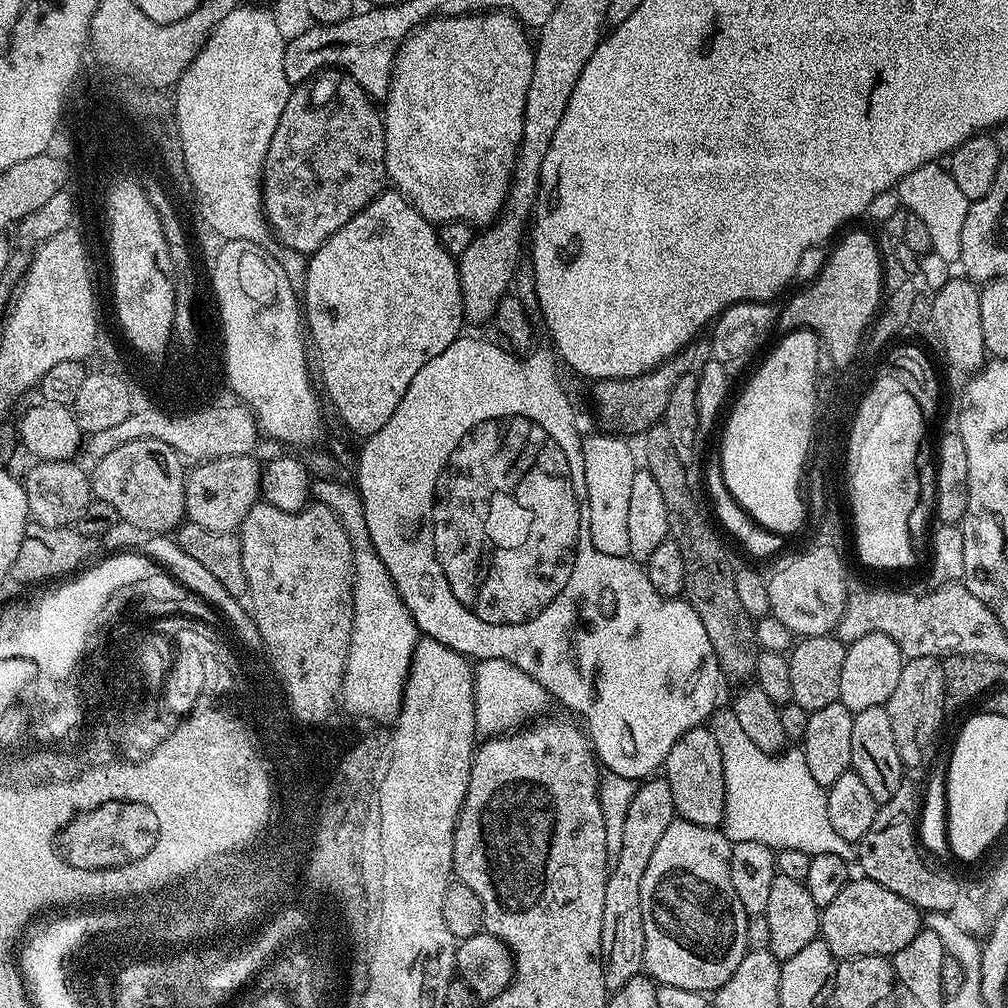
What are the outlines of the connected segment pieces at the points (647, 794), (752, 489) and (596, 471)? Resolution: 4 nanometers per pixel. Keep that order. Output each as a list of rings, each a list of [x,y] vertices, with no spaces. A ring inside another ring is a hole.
[[[663,778],[645,779],[636,789],[630,810],[626,810],[621,853],[611,865],[606,882],[606,906],[602,910],[602,974],[609,990],[626,986],[626,982],[641,975],[644,968],[646,938],[642,926],[642,874],[646,874],[646,866],[650,866],[650,857],[666,826],[675,819],[676,807],[668,781]]]
[[[801,334],[800,336],[788,336],[785,340],[782,336],[775,341],[772,348],[772,353],[765,358],[760,364],[760,369],[753,374],[748,380],[748,385],[745,386],[744,391],[741,391],[736,396],[740,401],[739,406],[731,405],[734,412],[732,416],[732,425],[726,426],[726,442],[724,444],[724,481],[730,490],[730,494],[734,494],[734,498],[739,504],[755,520],[760,523],[763,528],[769,528],[771,532],[780,533],[781,537],[788,538],[791,532],[799,533],[801,526],[798,524],[800,518],[800,500],[797,499],[796,493],[796,472],[800,472],[800,460],[804,460],[804,444],[808,444],[808,424],[812,420],[812,367],[814,367],[814,342],[812,337],[807,337]]]
[[[600,432],[597,436],[583,437],[580,449],[586,474],[586,498],[590,518],[590,538],[602,554],[628,556],[630,537],[626,527],[630,506],[630,485],[638,470],[638,460],[632,457],[632,448],[620,436],[607,436]]]

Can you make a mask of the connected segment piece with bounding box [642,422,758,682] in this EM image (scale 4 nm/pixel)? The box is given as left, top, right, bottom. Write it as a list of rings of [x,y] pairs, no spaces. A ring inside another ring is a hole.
[[[663,423],[654,424],[651,428],[643,433],[642,439],[644,439],[644,460],[642,456],[643,467],[650,474],[654,474],[654,478],[658,481],[658,487],[662,489],[662,499],[666,502],[666,514],[668,515],[668,523],[670,525],[670,539],[678,546],[678,550],[682,550],[682,566],[686,568],[686,578],[684,579],[684,590],[683,595],[686,597],[688,604],[696,613],[698,618],[702,618],[702,626],[706,626],[706,634],[710,638],[710,646],[714,646],[714,654],[718,658],[718,666],[720,667],[721,673],[725,677],[728,676],[732,680],[740,680],[736,682],[748,682],[755,677],[756,674],[756,653],[758,651],[758,645],[756,643],[756,626],[754,620],[751,616],[748,616],[746,609],[742,606],[741,599],[738,598],[737,587],[735,585],[735,576],[737,569],[732,566],[731,562],[728,561],[728,556],[724,553],[724,544],[719,540],[718,537],[712,533],[713,525],[707,524],[704,521],[704,516],[702,513],[696,509],[696,500],[692,497],[694,494],[694,488],[688,484],[687,470],[683,468],[682,463],[679,462],[678,450],[674,450],[674,442],[670,442],[670,430],[666,430],[663,426]]]

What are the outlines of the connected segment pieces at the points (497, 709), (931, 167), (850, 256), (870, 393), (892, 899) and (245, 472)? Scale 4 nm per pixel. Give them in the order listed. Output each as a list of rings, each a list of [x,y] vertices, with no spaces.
[[[490,658],[475,665],[474,702],[477,733],[491,738],[519,729],[525,722],[531,721],[532,712],[542,711],[550,704],[550,697],[540,683],[530,678],[530,674],[518,670],[518,666],[498,658]]]
[[[939,163],[923,164],[918,170],[906,174],[896,185],[895,191],[900,196],[900,203],[911,215],[922,218],[922,223],[928,228],[930,242],[937,249],[942,258],[949,262],[959,261],[962,250],[962,226],[966,223],[966,214],[970,201],[966,194],[954,182],[951,171],[947,167],[939,168]]]
[[[866,230],[843,236],[839,237],[840,245],[829,254],[816,281],[806,285],[801,292],[794,293],[779,309],[779,315],[784,317],[784,330],[806,323],[819,329],[819,332],[824,332],[824,336],[828,336],[828,349],[831,349],[832,356],[836,356],[840,363],[848,360],[856,346],[860,329],[872,310],[872,300],[879,283],[879,269],[876,253],[873,251],[877,243],[868,240]]]
[[[884,376],[884,382],[871,381],[865,395],[857,406],[855,435],[852,436],[852,485],[855,497],[856,552],[868,568],[908,568],[916,560],[917,549],[912,543],[909,525],[910,512],[919,502],[919,474],[916,472],[915,455],[918,444],[926,440],[926,418],[918,410],[918,402],[906,394],[906,386],[893,383]]]
[[[867,878],[849,879],[838,898],[830,902],[820,913],[820,936],[830,946],[837,961],[851,956],[886,956],[893,957],[902,946],[914,938],[922,927],[922,913],[906,898],[878,886],[878,882]]]
[[[255,455],[223,456],[217,460],[206,460],[195,465],[196,468],[187,473],[184,482],[184,515],[191,523],[202,526],[206,530],[222,530],[223,532],[236,532],[240,523],[246,518],[251,508],[256,507],[261,499],[260,474],[261,461],[256,461]]]

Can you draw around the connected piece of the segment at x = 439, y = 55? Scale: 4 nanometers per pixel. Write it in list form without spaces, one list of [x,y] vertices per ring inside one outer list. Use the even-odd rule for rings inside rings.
[[[493,10],[490,12],[481,12],[471,16],[442,16],[435,20],[429,20],[428,23],[420,25],[415,32],[409,34],[404,43],[396,52],[396,60],[392,64],[392,85],[388,88],[388,95],[382,104],[382,119],[384,121],[384,171],[387,179],[390,181],[391,187],[400,195],[406,197],[408,201],[416,208],[426,219],[433,222],[447,222],[450,220],[461,220],[464,224],[471,224],[473,226],[487,226],[499,216],[501,210],[504,208],[504,201],[508,198],[508,187],[512,181],[512,167],[516,161],[516,151],[522,142],[522,118],[526,110],[526,90],[530,90],[530,78],[534,70],[534,58],[536,53],[534,51],[533,41],[528,41],[529,33],[526,31],[525,25],[521,24],[519,20],[510,12],[503,10]]]

